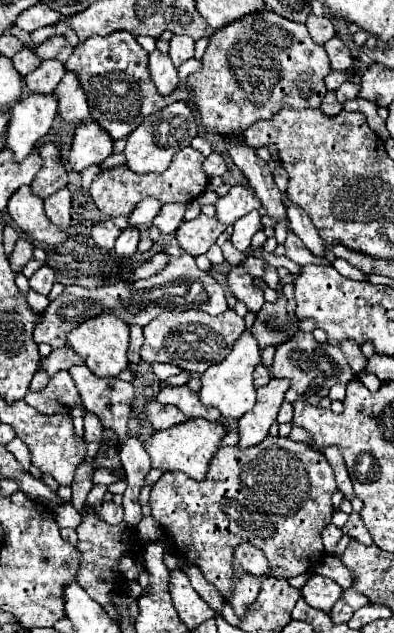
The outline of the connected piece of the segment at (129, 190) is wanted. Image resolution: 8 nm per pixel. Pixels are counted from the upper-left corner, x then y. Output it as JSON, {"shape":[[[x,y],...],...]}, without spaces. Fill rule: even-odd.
{"shape":[[[184,147],[174,155],[170,167],[162,173],[136,175],[136,173],[130,173],[126,169],[126,165],[120,165],[120,167],[108,169],[108,171],[100,171],[96,175],[96,179],[92,181],[90,195],[96,203],[96,207],[106,217],[118,217],[118,215],[128,217],[134,211],[134,207],[146,197],[154,197],[162,203],[190,203],[196,197],[200,197],[208,185],[208,175],[202,169],[202,161],[204,161],[204,155],[200,151],[196,151],[194,147]]]}

